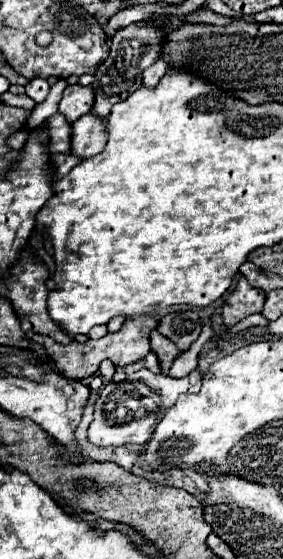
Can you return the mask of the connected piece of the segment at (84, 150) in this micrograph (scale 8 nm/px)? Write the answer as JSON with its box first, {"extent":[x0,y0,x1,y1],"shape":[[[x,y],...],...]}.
{"extent":[72,112,106,158],"shape":[[[90,112],[72,124],[72,154],[90,158],[104,150],[106,138],[106,120]]]}

